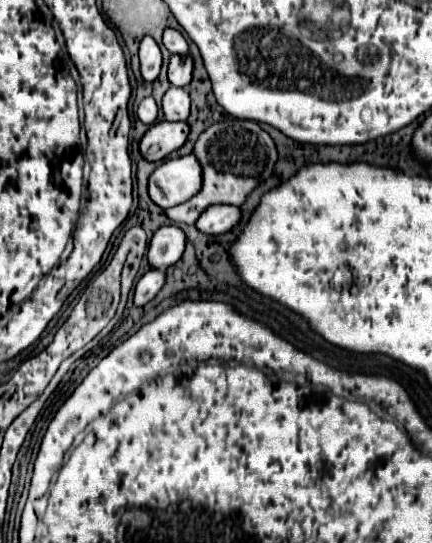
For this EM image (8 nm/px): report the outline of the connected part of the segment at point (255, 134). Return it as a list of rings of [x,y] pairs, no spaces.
[[[221,120],[209,126],[195,144],[195,156],[199,156],[203,166],[203,188],[191,200],[173,206],[167,216],[177,224],[195,224],[203,210],[213,204],[233,204],[243,206],[247,196],[267,178],[275,174],[275,164],[279,160],[277,146],[273,138],[253,120]]]

